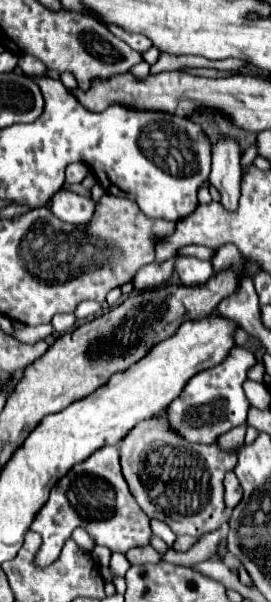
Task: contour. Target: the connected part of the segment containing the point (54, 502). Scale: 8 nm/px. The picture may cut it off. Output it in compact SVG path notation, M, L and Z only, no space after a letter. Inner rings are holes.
M117 447L99 449L89 459L81 461L81 465L75 465L51 489L49 501L41 507L31 525L31 529L43 537L43 545L39 547L33 563L37 567L49 567L57 561L65 539L69 539L77 527L87 529L97 545L105 545L107 549L119 553L149 543L149 517L139 509L135 497L129 493L129 487L121 475Z

